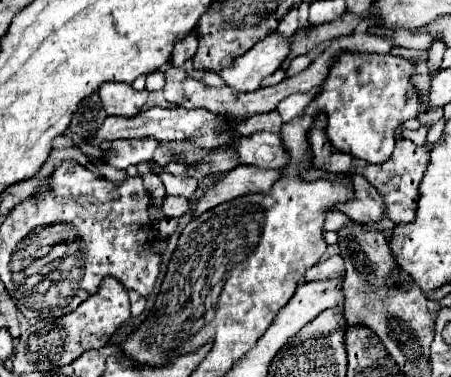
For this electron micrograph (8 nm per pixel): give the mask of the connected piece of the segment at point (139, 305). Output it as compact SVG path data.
M129 292L129 298L131 298L131 316L133 318L137 318L143 310L145 310L145 298L143 296L139 296L137 292Z

